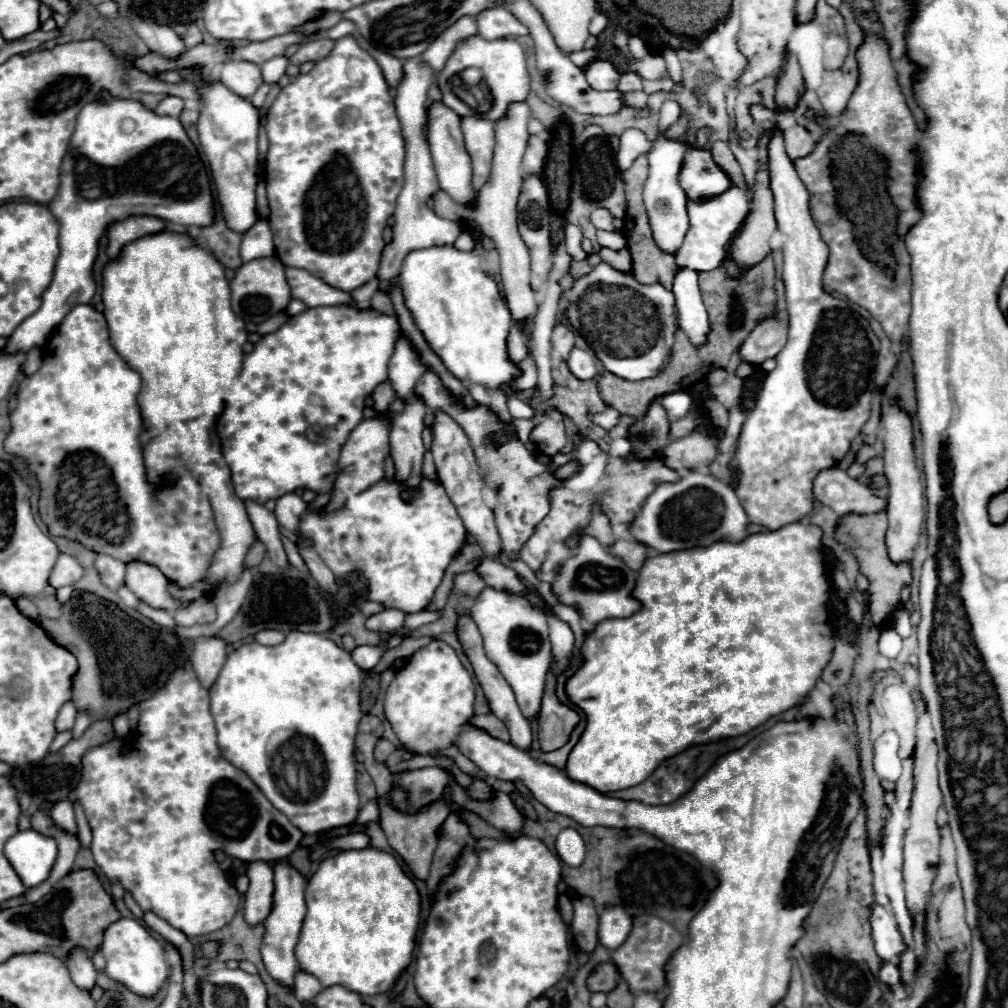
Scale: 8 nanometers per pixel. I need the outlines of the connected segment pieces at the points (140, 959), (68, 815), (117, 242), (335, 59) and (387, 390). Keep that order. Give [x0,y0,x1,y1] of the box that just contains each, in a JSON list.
[[101,918,169,998],[51,800,77,834],[107,216,167,260],[265,36,405,292],[373,382,395,412]]

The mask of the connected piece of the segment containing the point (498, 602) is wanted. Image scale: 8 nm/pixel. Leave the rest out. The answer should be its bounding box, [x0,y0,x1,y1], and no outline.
[471,588,553,720]

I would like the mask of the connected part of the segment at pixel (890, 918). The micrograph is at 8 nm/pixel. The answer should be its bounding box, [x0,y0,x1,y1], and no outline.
[871,904,907,962]

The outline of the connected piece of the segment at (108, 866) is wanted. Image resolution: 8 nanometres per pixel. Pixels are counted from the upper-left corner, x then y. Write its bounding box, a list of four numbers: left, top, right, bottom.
[79,662,305,936]

